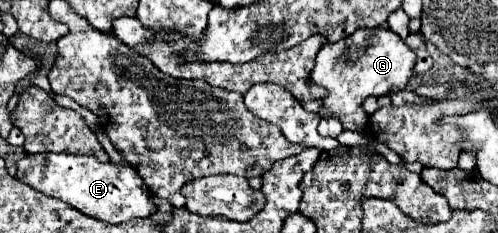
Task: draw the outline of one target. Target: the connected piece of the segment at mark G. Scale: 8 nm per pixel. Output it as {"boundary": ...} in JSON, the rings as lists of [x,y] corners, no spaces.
{"boundary":[[[388,26],[378,28],[362,28],[340,40],[338,44],[324,44],[322,52],[316,56],[316,68],[310,74],[310,82],[322,88],[328,88],[328,96],[322,100],[324,110],[320,116],[334,116],[348,130],[362,130],[368,124],[368,116],[362,110],[362,102],[368,96],[386,96],[396,90],[396,84],[408,84],[412,76],[412,68],[416,64],[416,54],[406,42],[392,32]]]}

